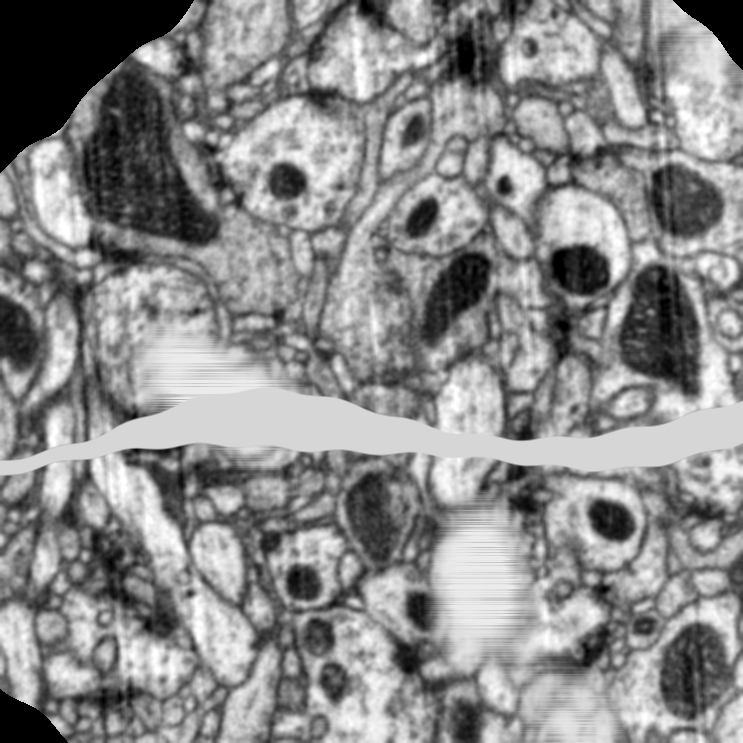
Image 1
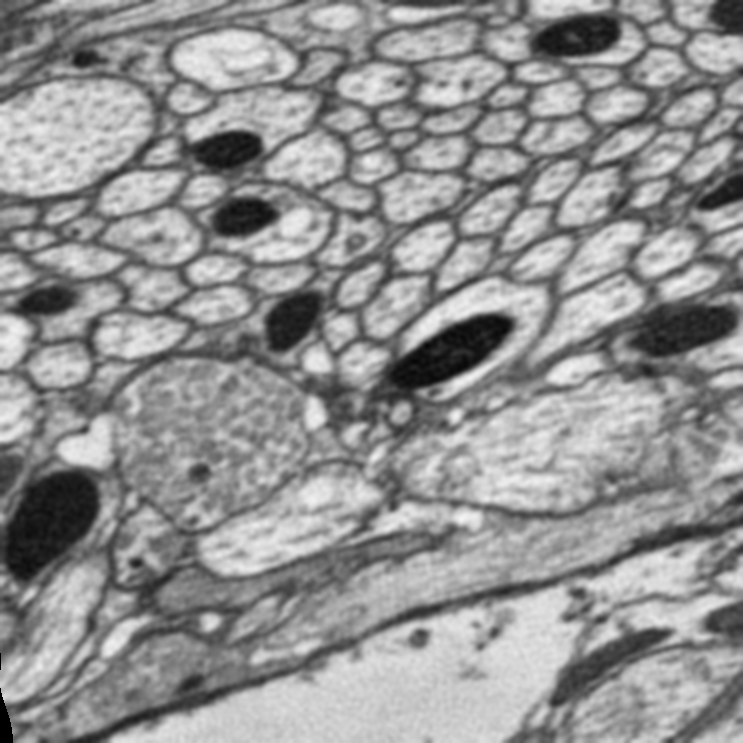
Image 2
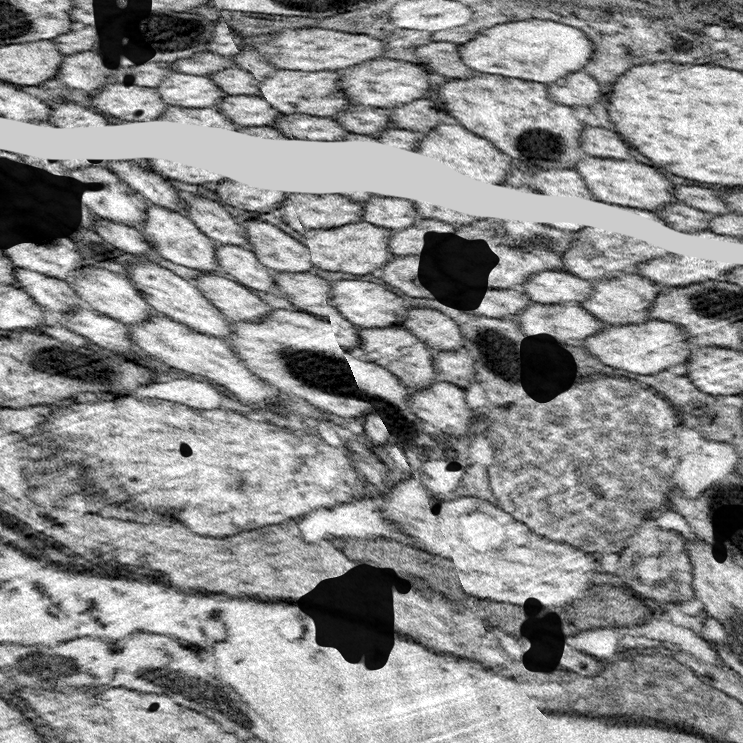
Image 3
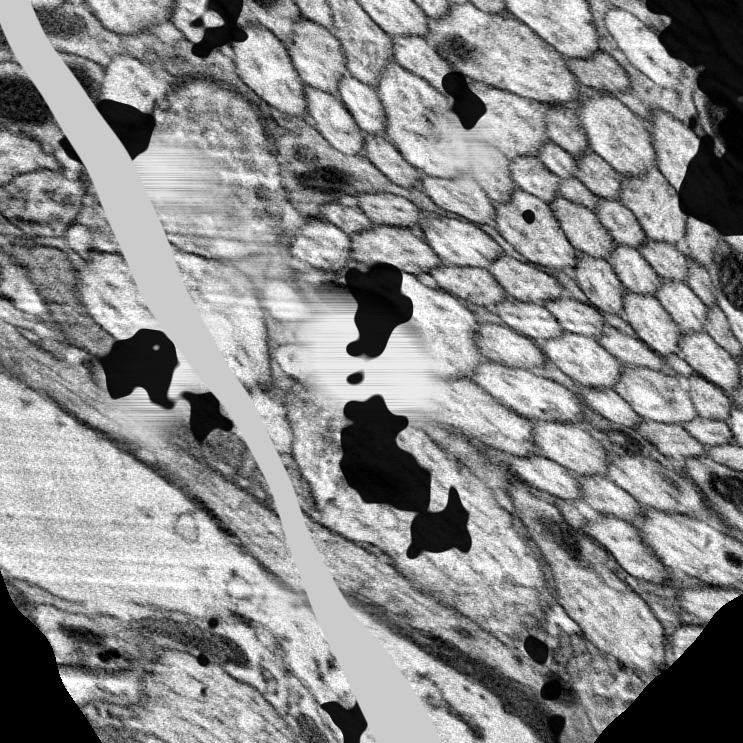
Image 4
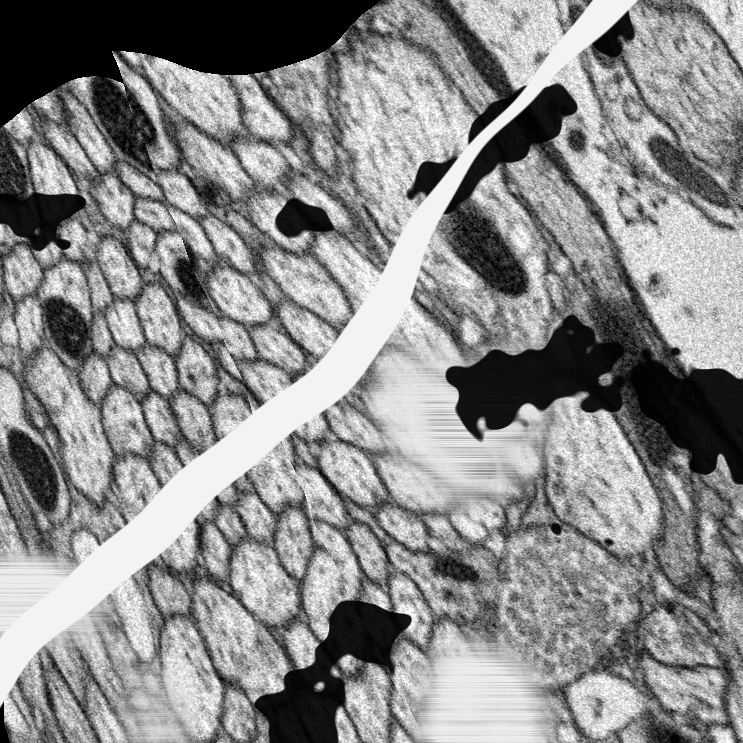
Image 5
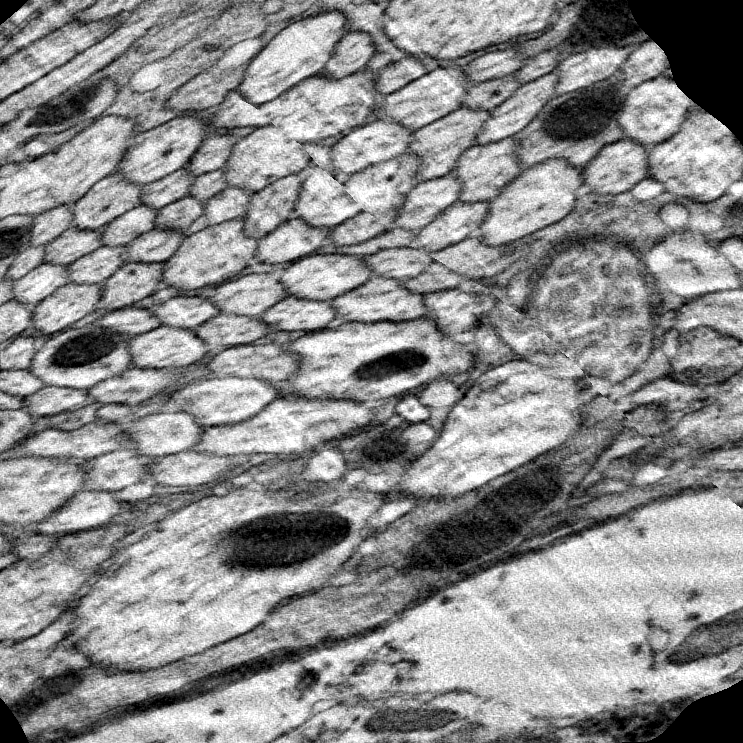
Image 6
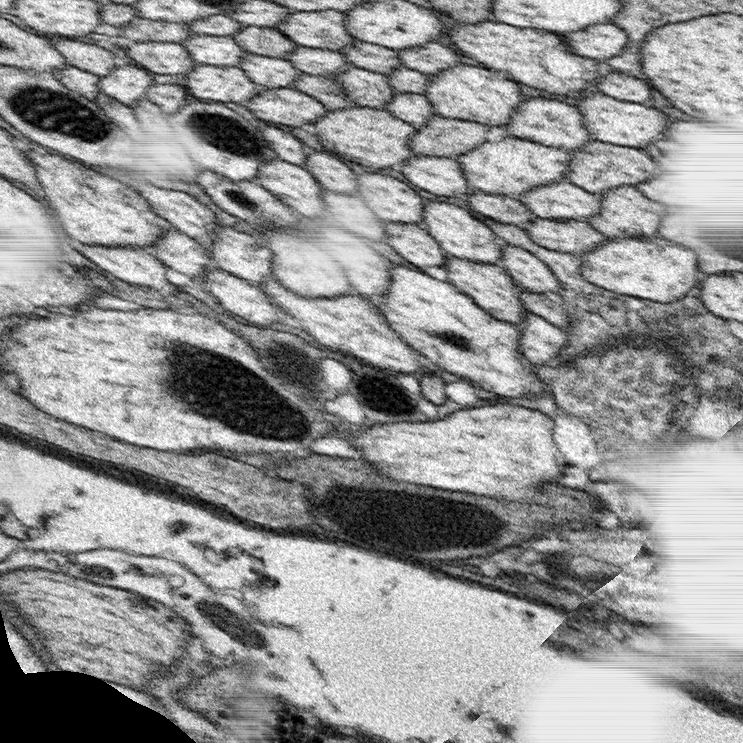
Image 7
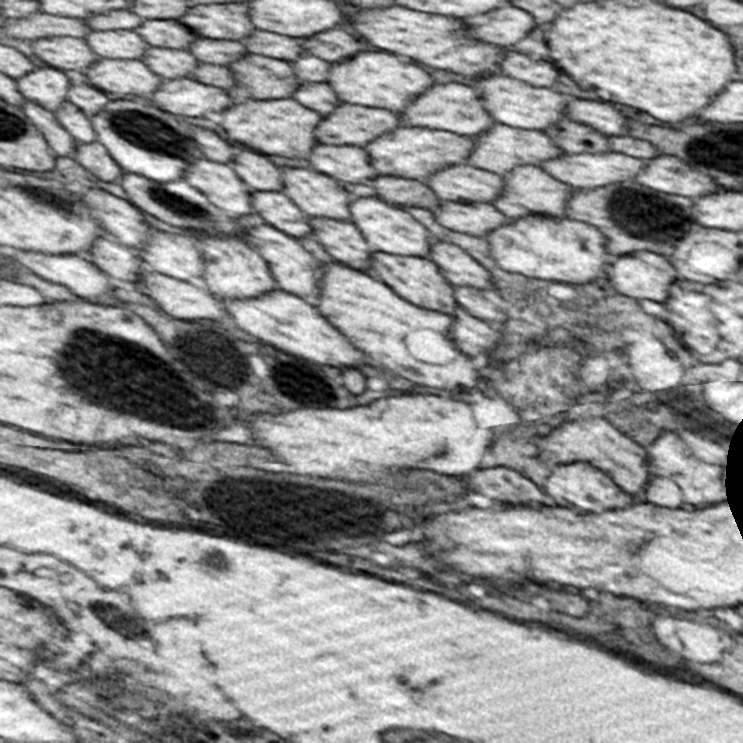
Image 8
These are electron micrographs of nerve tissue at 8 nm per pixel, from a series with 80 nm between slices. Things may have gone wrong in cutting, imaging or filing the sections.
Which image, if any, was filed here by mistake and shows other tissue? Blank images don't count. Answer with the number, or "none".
1

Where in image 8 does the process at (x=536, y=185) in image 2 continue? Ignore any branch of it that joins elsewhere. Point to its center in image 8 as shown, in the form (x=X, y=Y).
(x=258, y=173)

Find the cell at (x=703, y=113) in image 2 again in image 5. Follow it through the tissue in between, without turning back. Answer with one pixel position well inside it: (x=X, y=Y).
(x=141, y=240)

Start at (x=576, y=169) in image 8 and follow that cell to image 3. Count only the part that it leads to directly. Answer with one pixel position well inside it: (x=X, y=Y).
(x=695, y=267)

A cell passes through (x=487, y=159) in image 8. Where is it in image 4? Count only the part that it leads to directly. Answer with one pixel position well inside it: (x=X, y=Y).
(x=368, y=51)

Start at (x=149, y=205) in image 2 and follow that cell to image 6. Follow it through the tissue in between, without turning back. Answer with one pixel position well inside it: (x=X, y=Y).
(x=427, y=99)

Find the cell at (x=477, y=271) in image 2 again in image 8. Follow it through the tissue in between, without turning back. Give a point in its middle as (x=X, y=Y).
(x=339, y=238)

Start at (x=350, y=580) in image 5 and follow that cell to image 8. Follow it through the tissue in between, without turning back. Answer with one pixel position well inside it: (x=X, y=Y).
(x=414, y=152)

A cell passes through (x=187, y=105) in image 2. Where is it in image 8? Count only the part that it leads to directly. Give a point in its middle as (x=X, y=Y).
(x=505, y=26)

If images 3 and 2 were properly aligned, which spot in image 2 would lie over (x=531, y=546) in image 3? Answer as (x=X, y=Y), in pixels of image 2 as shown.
(x=271, y=511)

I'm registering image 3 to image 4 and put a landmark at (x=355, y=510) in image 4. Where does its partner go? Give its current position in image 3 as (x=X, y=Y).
(x=208, y=505)

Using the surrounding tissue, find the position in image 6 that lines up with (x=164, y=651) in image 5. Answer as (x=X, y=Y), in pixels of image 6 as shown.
(x=263, y=59)

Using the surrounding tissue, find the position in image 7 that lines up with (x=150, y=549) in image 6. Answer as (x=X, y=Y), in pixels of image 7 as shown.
(x=143, y=328)

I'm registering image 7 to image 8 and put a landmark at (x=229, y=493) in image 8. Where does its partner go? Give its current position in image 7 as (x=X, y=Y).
(x=340, y=498)

